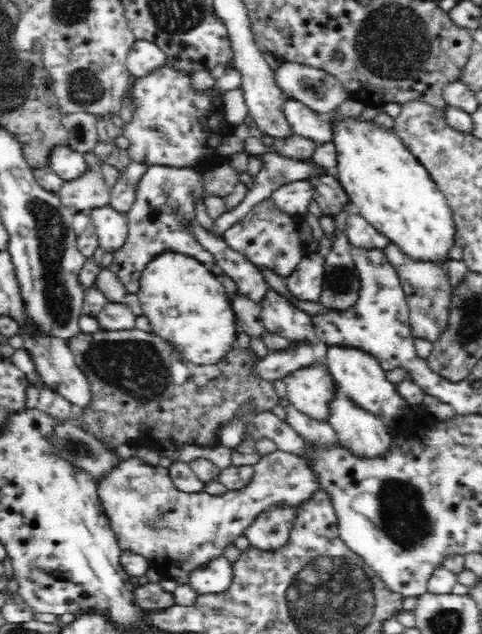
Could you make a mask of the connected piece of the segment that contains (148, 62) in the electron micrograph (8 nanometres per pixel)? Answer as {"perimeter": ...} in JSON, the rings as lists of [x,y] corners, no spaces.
{"perimeter":[[[136,38],[127,55],[127,68],[132,76],[144,75],[149,69],[165,63],[166,54],[155,42]]]}

